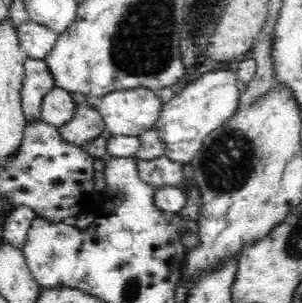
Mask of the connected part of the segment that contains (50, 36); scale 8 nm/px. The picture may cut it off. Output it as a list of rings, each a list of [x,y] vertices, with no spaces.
[[[27,22],[19,26],[18,38],[20,48],[27,53],[28,58],[45,59],[53,50],[59,34],[35,22]]]

